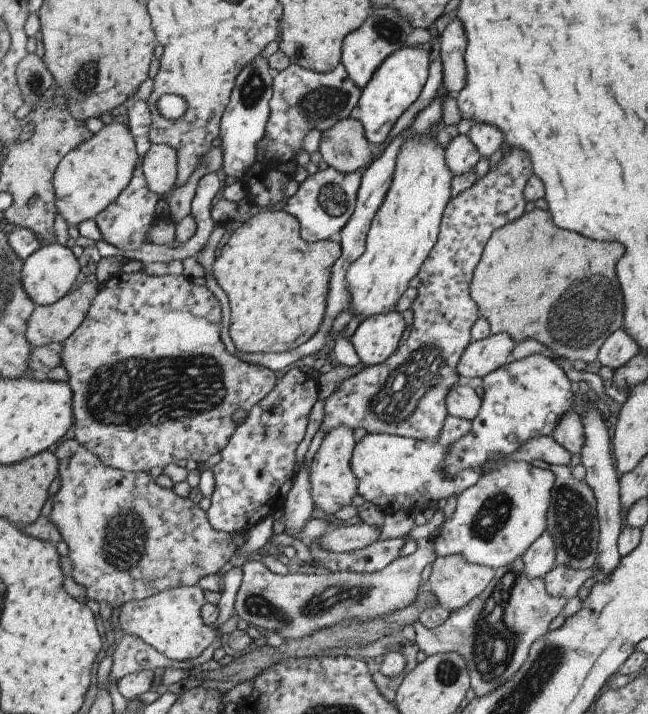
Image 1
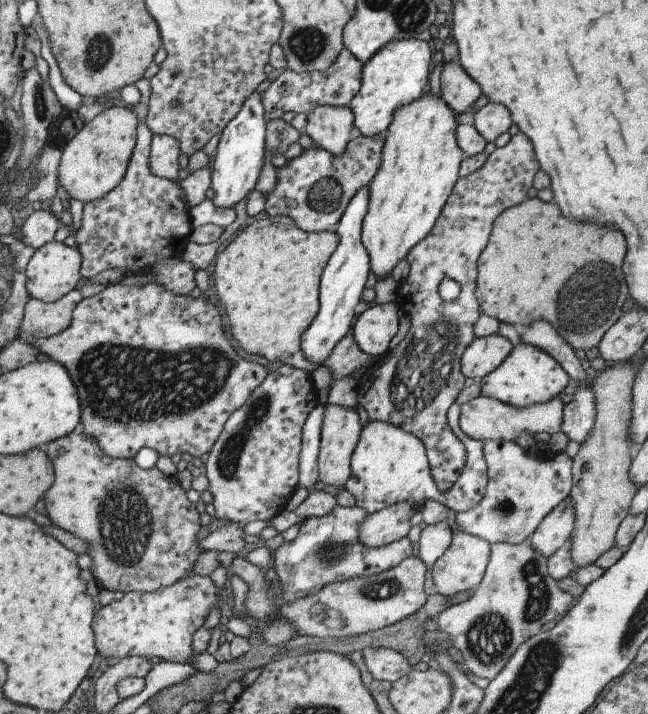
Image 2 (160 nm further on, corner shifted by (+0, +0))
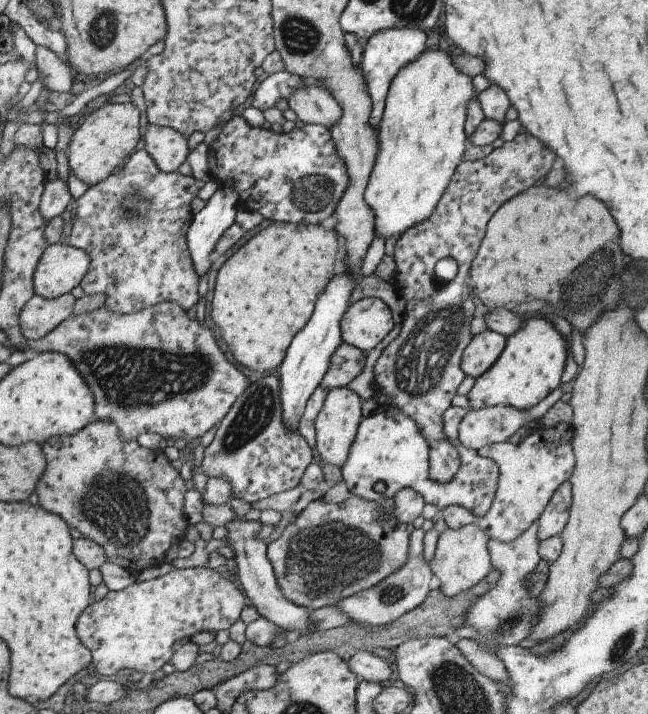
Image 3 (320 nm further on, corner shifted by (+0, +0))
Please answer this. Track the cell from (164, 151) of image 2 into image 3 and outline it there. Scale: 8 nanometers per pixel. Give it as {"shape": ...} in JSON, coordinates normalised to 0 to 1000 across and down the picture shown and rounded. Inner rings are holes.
{"shape":[[[227,172],[221,186],[221,209],[236,223],[241,234],[256,244],[270,242],[273,234],[287,224],[290,214],[289,193],[264,178],[242,178]]]}

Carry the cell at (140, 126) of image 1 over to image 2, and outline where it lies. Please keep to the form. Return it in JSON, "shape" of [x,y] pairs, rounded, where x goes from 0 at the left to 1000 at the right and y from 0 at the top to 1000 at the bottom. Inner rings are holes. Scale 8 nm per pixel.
{"shape":[[[211,168],[208,203],[190,252],[171,269],[165,269],[165,275],[159,275],[156,280],[130,286],[125,314],[113,325],[119,340],[116,347],[125,361],[123,388],[139,391],[150,382],[174,378],[174,375],[202,378],[204,382],[230,377],[233,381],[239,381],[236,392],[239,392],[239,398],[252,401],[252,406],[270,409],[270,412],[293,412],[301,401],[298,389],[301,377],[292,367],[278,366],[296,319],[292,287],[282,277],[284,270],[275,258],[264,252],[239,248],[230,241],[228,214],[235,190],[227,174]]]}

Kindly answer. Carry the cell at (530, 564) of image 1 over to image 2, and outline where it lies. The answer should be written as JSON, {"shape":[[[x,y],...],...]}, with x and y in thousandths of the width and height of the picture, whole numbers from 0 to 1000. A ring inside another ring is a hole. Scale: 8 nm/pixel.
{"shape":[[[875,695],[832,731],[832,737],[816,752],[819,768],[838,779],[847,782],[856,770],[863,770],[883,745],[886,718],[881,711],[880,696]]]}

